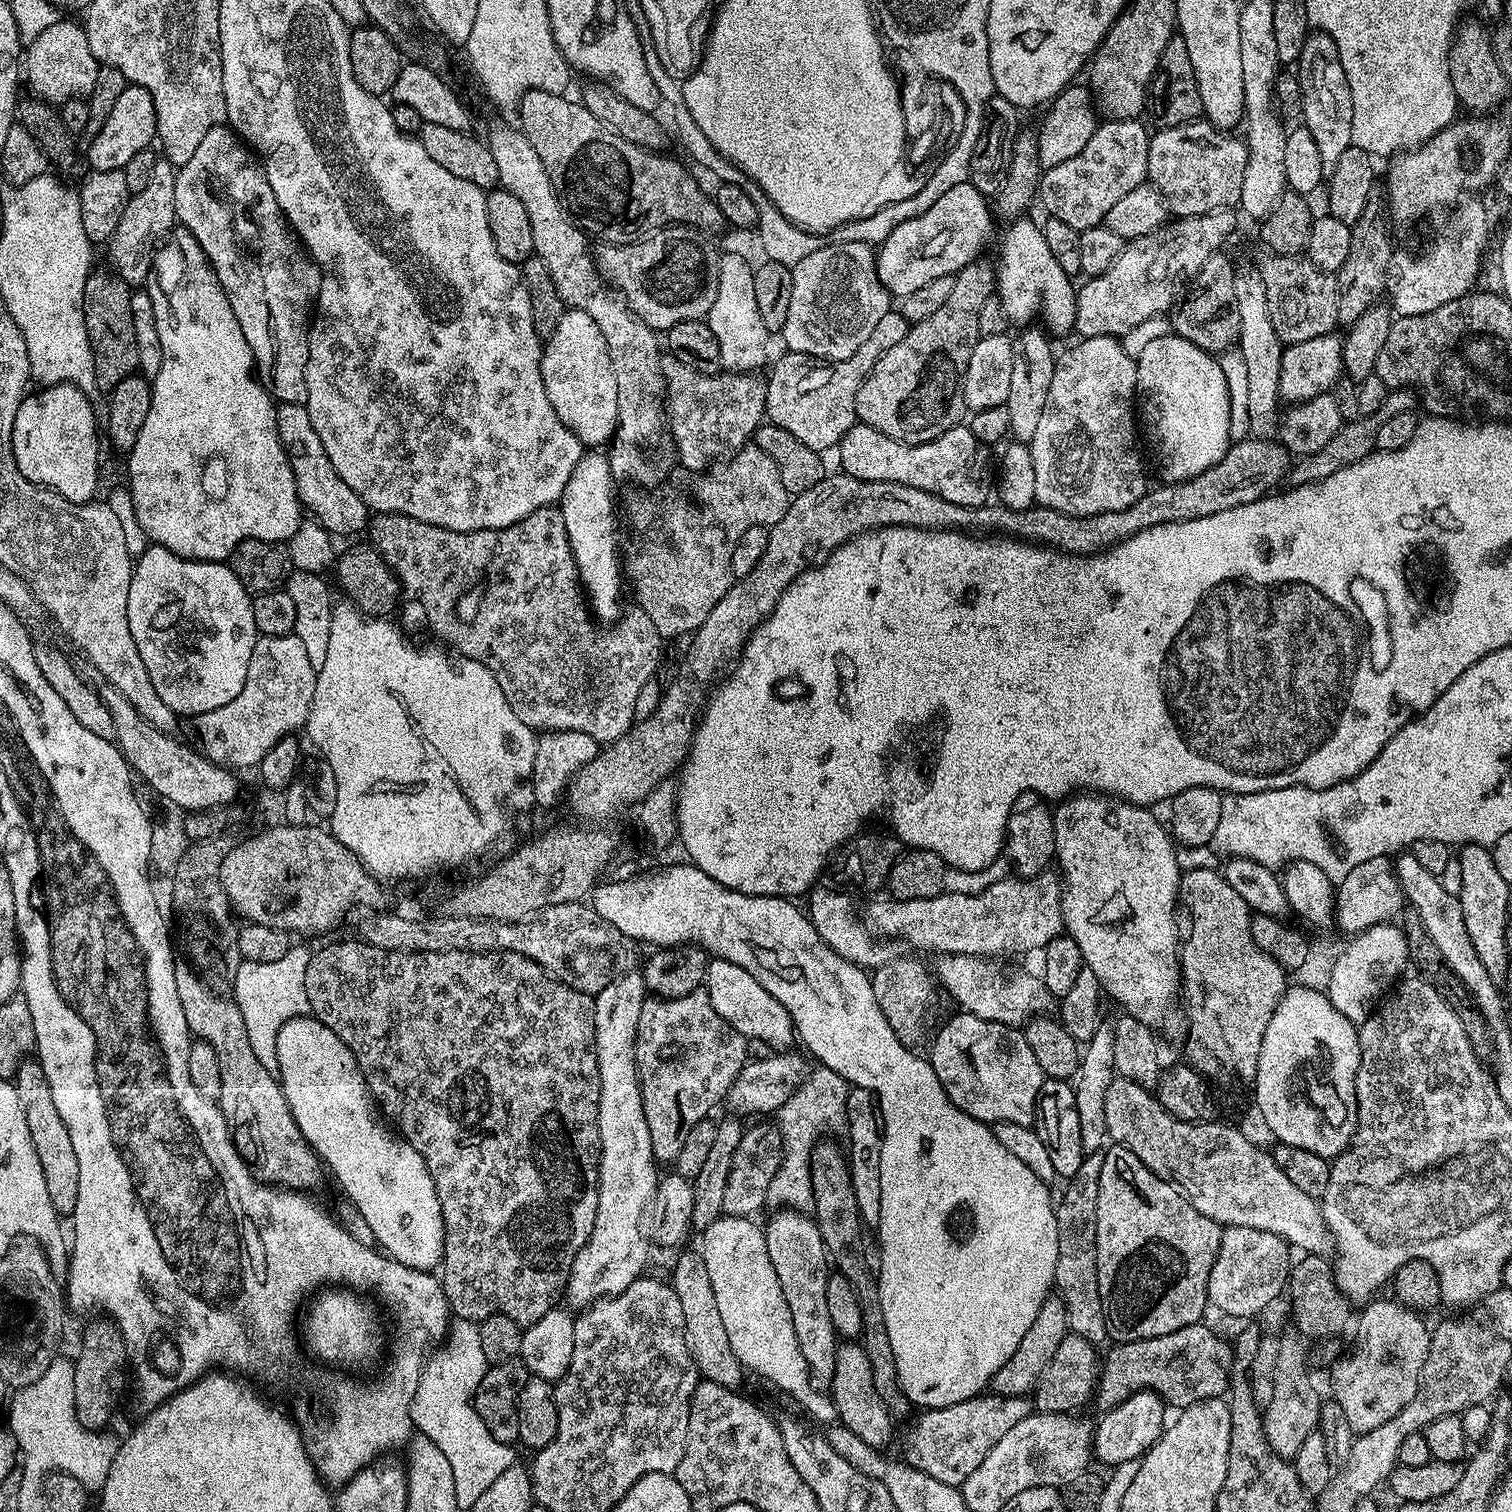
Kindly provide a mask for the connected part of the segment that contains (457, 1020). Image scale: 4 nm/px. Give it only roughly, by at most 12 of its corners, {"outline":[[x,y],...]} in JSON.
{"outline":[[315,949],[430,1170],[461,1320],[594,1230],[595,999],[513,952]]}

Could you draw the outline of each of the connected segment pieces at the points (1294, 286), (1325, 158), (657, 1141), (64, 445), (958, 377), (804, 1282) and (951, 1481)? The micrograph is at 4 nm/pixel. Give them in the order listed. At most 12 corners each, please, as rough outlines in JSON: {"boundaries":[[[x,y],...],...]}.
{"boundaries":[[[1300,256],[1258,267],[1284,346],[1337,331],[1336,276]],[[1309,31],[1294,65],[1325,173],[1352,147],[1354,98],[1334,38]],[[703,987],[645,999],[636,1072],[657,1161],[727,1097],[748,1037]],[[73,384],[25,395],[18,470],[75,504],[100,480],[95,412]],[[996,270],[955,273],[874,362],[857,421],[925,444],[965,419],[964,375]],[[808,1212],[763,1225],[813,1389],[831,1389],[838,1343],[828,1250]],[[981,1394],[929,1408],[903,1459],[960,1488],[1031,1399]]]}

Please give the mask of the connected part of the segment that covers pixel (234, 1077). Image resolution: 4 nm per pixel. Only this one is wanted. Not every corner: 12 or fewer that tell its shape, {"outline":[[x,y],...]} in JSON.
{"outline":[[191,964],[174,986],[222,1070],[220,1113],[262,1184],[326,1176],[242,1010]]}

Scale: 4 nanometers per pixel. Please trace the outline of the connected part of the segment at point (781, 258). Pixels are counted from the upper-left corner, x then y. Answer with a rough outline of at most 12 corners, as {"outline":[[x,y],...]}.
{"outline":[[683,102],[672,108],[680,144],[717,181],[746,192],[764,256],[795,266],[823,235],[790,223],[742,170],[710,146]]}

